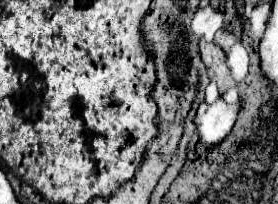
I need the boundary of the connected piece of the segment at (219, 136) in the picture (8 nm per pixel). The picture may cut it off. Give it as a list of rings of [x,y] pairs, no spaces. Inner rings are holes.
[[[217,98],[213,104],[201,102],[195,116],[201,142],[217,144],[219,140],[223,140],[231,132],[239,110],[241,110],[241,100],[237,100],[235,104],[227,104],[223,98]]]

